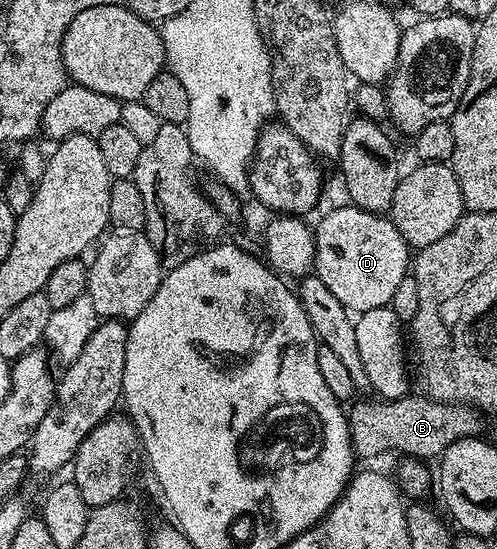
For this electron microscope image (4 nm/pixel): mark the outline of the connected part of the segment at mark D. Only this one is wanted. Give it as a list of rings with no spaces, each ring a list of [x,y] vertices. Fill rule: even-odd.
[[[344,207],[331,209],[317,226],[315,224],[312,271],[350,313],[388,308],[399,282],[410,275],[410,246],[388,215]]]

